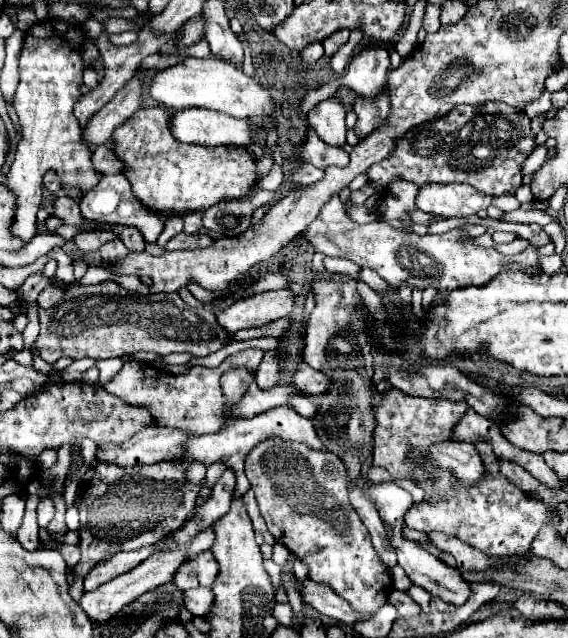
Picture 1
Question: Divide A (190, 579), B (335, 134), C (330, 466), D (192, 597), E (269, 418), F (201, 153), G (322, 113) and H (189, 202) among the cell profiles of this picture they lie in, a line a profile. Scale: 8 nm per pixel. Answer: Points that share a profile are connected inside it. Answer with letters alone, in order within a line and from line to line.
A
B G
C
D
E
F H

